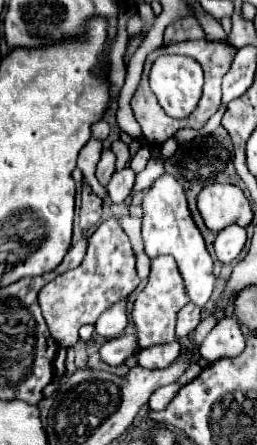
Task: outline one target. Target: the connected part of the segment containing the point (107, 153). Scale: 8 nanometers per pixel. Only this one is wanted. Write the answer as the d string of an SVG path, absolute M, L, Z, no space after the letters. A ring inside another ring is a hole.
M104 149L102 151L102 157L98 161L98 167L96 167L96 179L100 181L100 185L104 185L104 187L108 185L112 173L116 171L114 163L116 163L116 155L110 149Z

